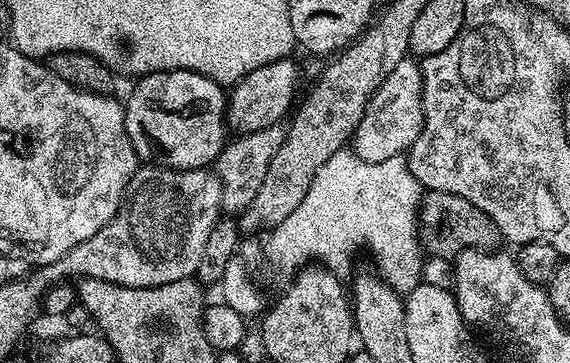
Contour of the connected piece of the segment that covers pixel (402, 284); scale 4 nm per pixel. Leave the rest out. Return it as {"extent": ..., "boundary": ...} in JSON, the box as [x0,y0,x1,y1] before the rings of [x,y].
{"extent":[269,148,423,294],"boundary":[[[349,148],[335,152],[317,170],[307,196],[303,196],[303,204],[272,229],[269,258],[288,272],[317,263],[345,276],[357,250],[366,246],[377,261],[376,273],[398,294],[410,294],[423,281],[423,247],[417,225],[422,193],[423,188],[409,171],[404,157],[368,162]]]}

